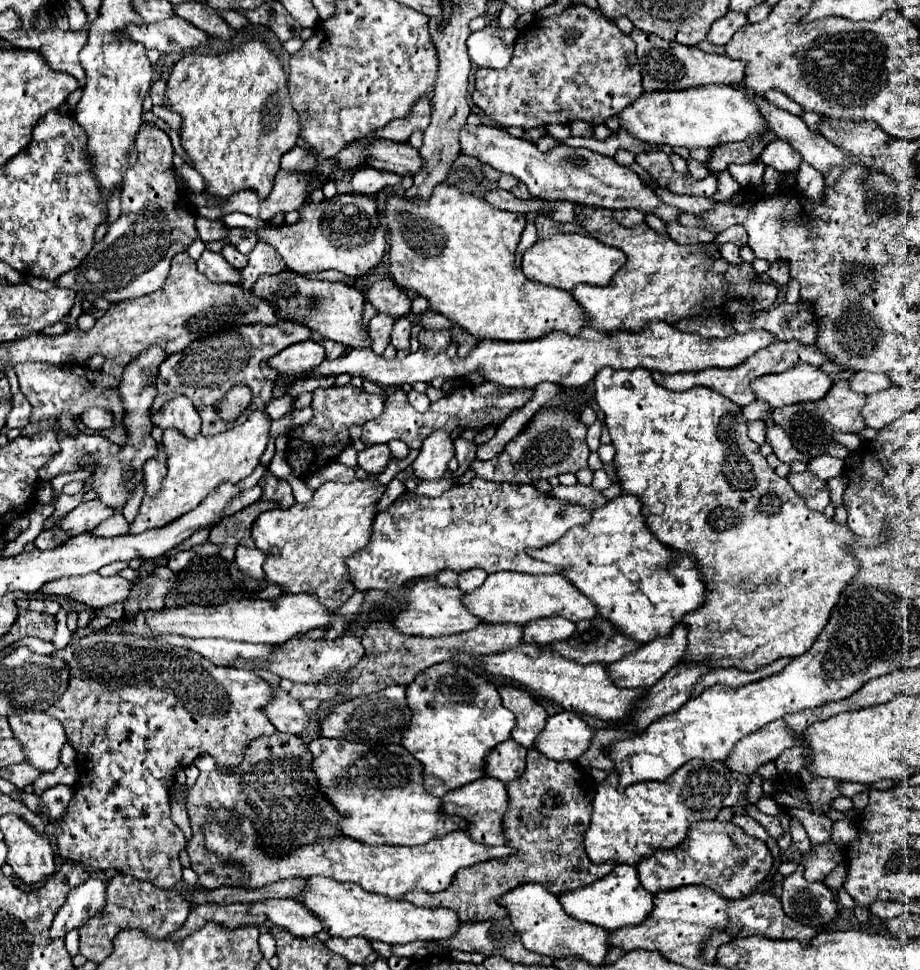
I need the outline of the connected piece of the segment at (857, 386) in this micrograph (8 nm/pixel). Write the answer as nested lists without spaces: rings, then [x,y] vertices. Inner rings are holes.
[[[857,372],[851,376],[851,390],[859,392],[859,394],[873,394],[873,392],[881,392],[893,386],[891,378],[879,372]]]

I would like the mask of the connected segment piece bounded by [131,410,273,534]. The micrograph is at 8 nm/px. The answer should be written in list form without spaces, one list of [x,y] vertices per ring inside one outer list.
[[[253,410],[241,426],[233,426],[215,436],[197,434],[195,438],[187,438],[181,432],[165,430],[163,446],[167,448],[167,476],[155,498],[143,498],[139,514],[131,524],[131,534],[165,526],[197,508],[207,498],[207,492],[217,488],[223,480],[243,480],[249,476],[267,448],[271,422],[273,418],[265,410]]]

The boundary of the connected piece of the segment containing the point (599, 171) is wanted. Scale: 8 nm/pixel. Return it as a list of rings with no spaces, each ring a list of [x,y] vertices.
[[[465,124],[459,130],[459,144],[461,144],[461,154],[475,156],[483,164],[489,164],[499,172],[513,174],[515,178],[527,184],[531,196],[537,196],[541,200],[571,200],[583,206],[601,206],[609,210],[635,208],[643,214],[659,216],[665,224],[679,222],[681,210],[677,206],[665,204],[657,196],[657,192],[653,192],[651,186],[639,182],[641,178],[635,172],[631,172],[625,166],[619,166],[613,158],[601,156],[587,148],[571,148],[559,144],[543,154],[541,150],[537,150],[535,144],[515,138],[501,128],[483,126],[483,124],[481,126]]]

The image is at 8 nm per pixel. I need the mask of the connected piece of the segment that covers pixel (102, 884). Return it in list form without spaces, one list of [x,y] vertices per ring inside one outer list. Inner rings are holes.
[[[91,872],[91,876],[73,888],[65,904],[55,914],[51,936],[65,936],[69,930],[79,928],[87,922],[89,916],[93,916],[97,910],[101,910],[107,902],[107,878],[103,872]]]

